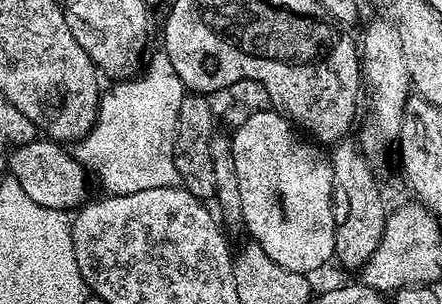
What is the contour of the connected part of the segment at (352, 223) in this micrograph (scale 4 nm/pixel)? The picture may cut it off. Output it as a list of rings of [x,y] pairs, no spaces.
[[[344,139],[334,142],[330,150],[331,170],[335,176],[336,186],[347,196],[347,214],[342,214],[341,220],[335,227],[334,260],[340,261],[347,269],[362,270],[363,264],[377,251],[377,243],[381,243],[381,235],[385,235],[385,223],[389,205],[383,202],[383,193],[375,182],[371,171],[372,165],[363,156],[362,148],[354,140]]]

